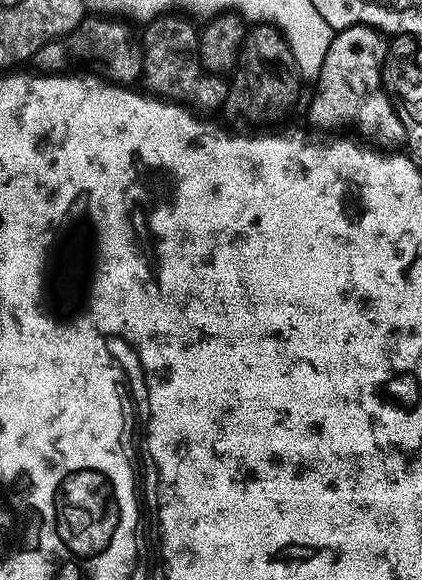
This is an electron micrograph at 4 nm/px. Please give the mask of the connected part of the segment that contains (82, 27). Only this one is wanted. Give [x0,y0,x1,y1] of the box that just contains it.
[29,17,143,85]

